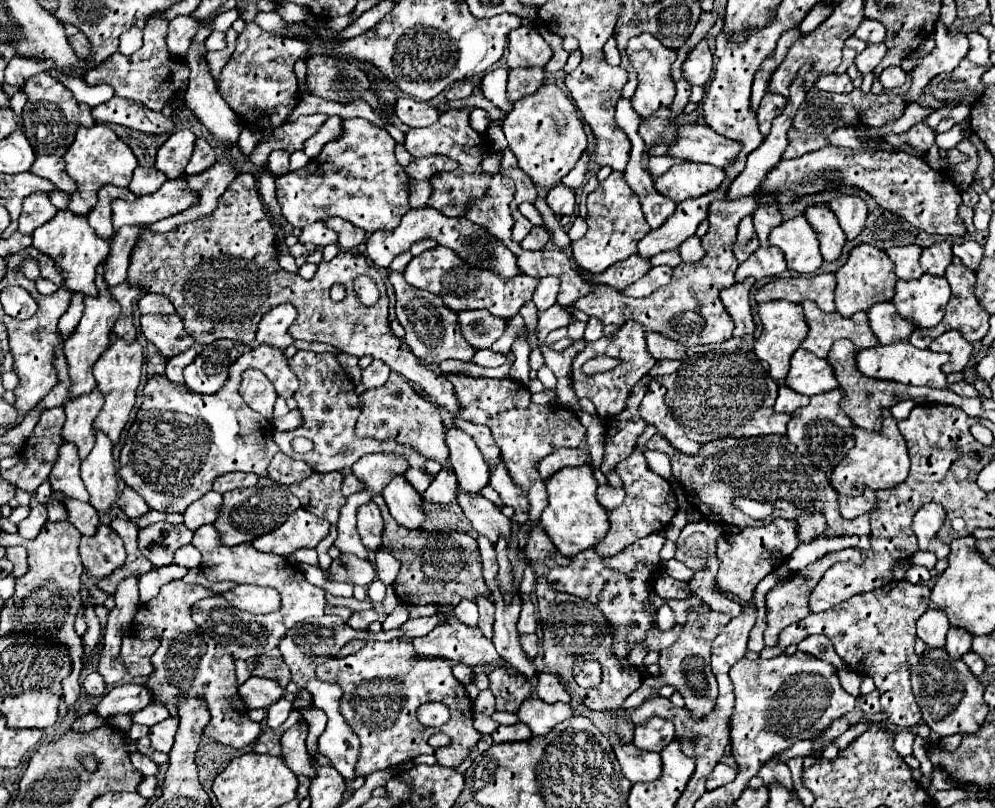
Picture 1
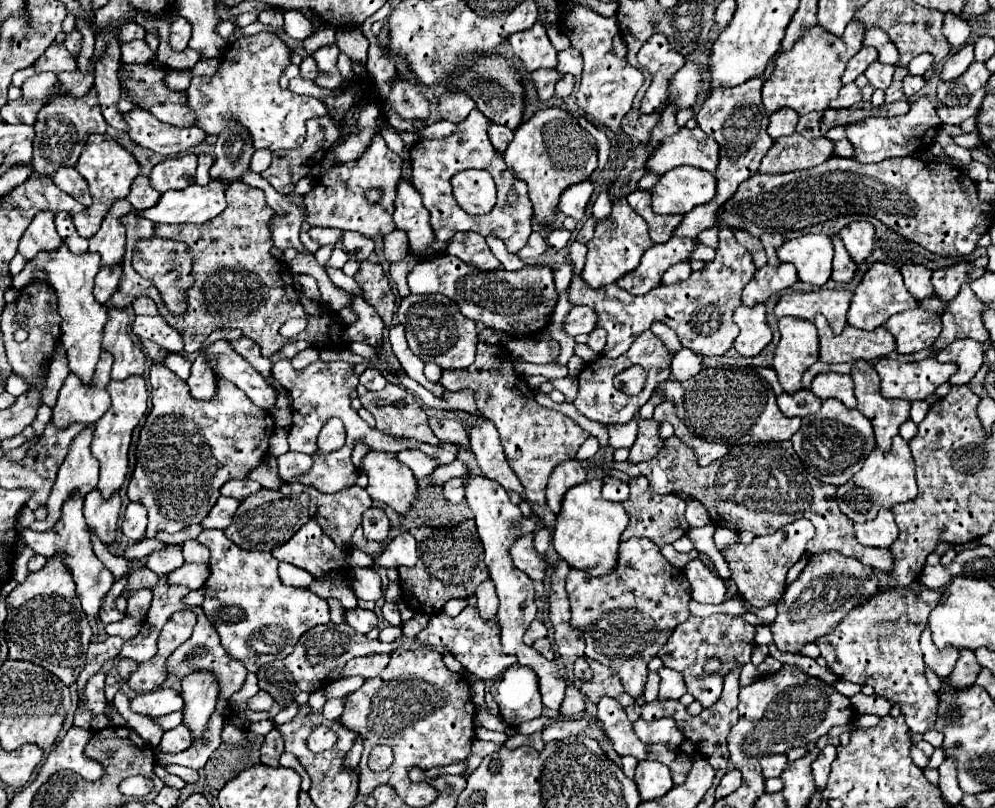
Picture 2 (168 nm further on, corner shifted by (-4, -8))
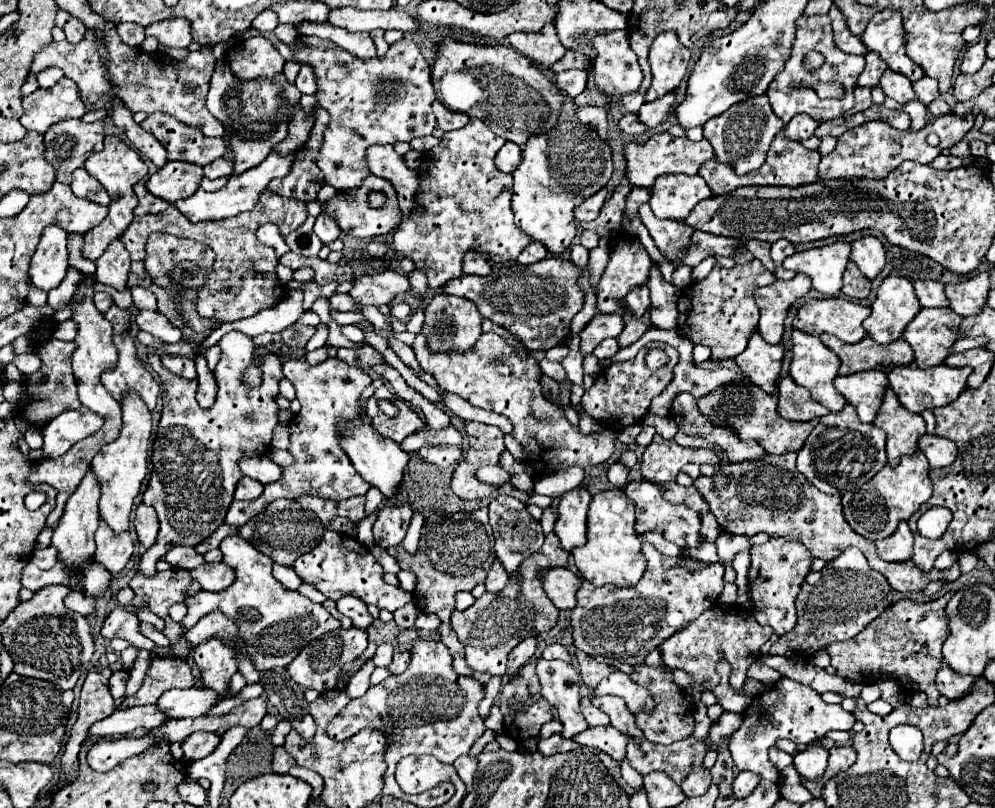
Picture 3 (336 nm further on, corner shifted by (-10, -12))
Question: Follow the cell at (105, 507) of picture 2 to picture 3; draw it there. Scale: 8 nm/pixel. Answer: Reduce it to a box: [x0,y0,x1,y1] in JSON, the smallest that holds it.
[95,521,133,575]

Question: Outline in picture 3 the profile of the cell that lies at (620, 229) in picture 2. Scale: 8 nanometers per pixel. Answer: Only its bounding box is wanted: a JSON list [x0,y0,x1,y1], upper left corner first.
[597,237,653,313]

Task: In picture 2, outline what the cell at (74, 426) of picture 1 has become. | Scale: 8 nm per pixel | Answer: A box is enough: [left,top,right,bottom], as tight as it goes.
[29,423,99,531]

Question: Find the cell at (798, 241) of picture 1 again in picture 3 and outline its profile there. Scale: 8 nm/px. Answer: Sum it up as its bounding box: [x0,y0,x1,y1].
[783,241,851,297]

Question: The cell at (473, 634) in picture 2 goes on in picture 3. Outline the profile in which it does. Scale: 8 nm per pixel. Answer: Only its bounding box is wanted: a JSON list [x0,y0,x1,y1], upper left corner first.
[451,533,569,677]

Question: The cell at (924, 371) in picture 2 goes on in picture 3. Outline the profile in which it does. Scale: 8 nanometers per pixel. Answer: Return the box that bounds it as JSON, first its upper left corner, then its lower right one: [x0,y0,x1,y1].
[889,365,971,413]

